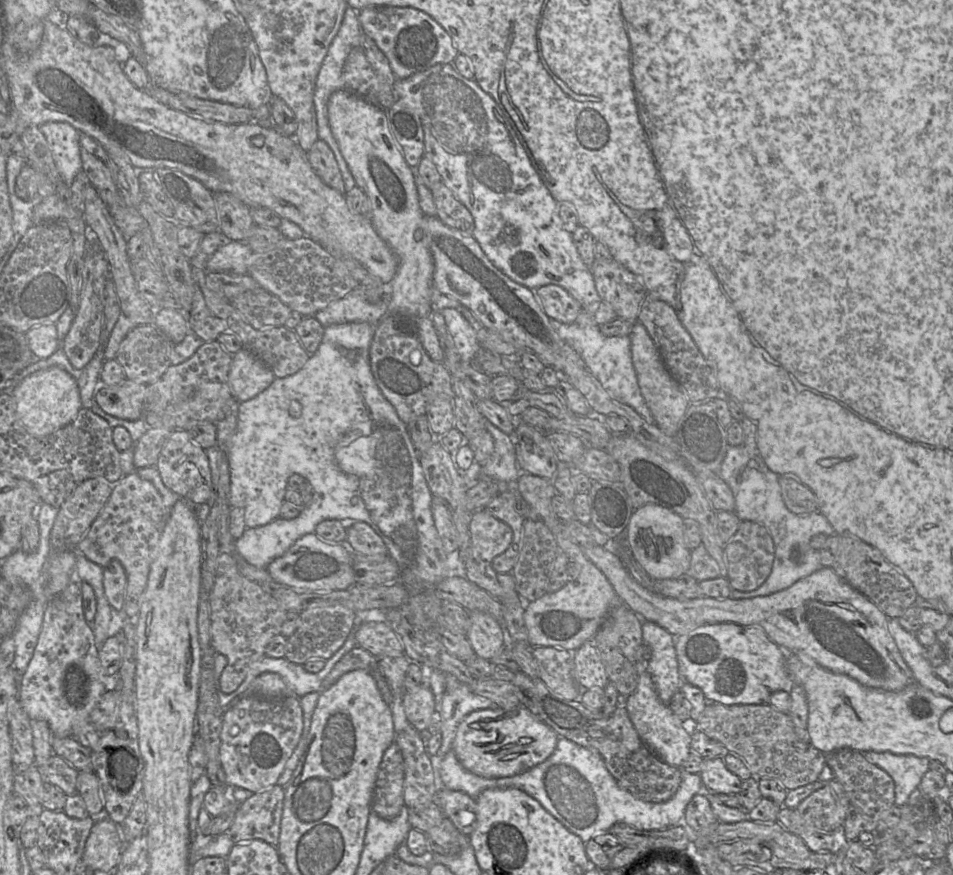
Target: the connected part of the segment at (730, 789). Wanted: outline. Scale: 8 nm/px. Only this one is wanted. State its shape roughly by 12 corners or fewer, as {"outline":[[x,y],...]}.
{"outline":[[723,757],[706,759],[705,792],[739,794],[743,781]]}

